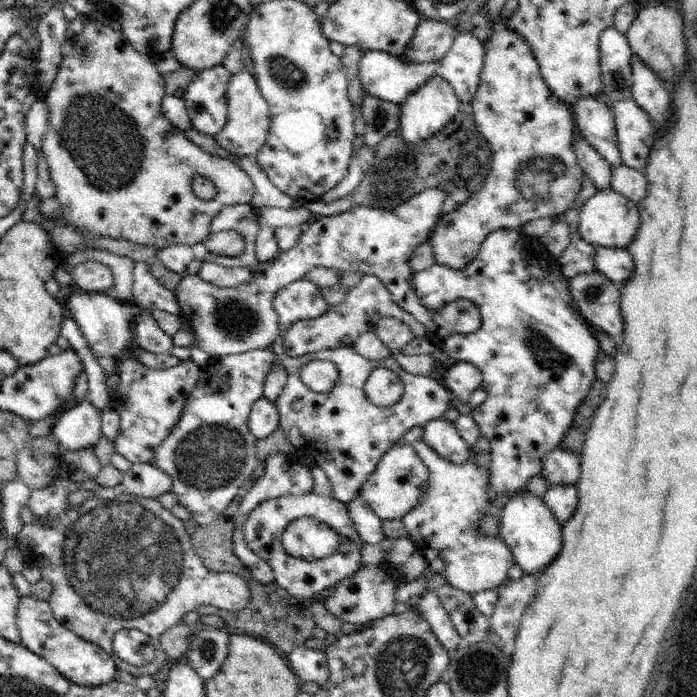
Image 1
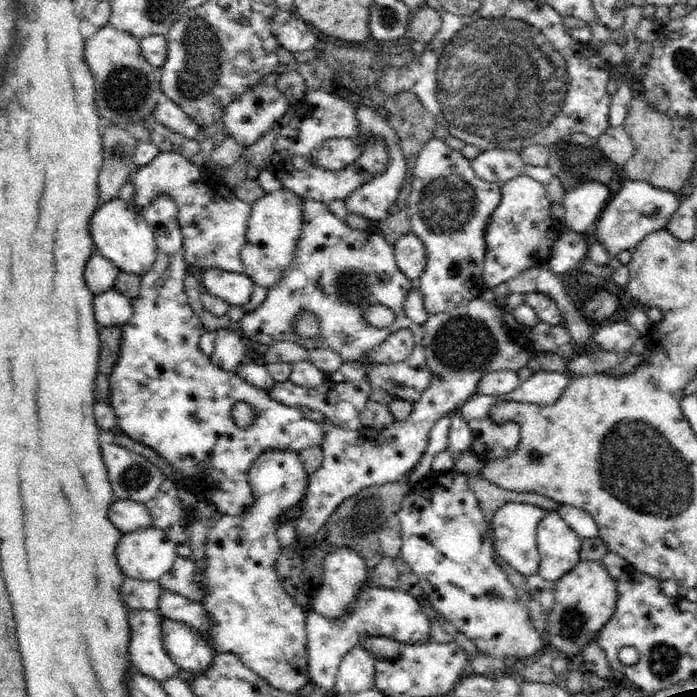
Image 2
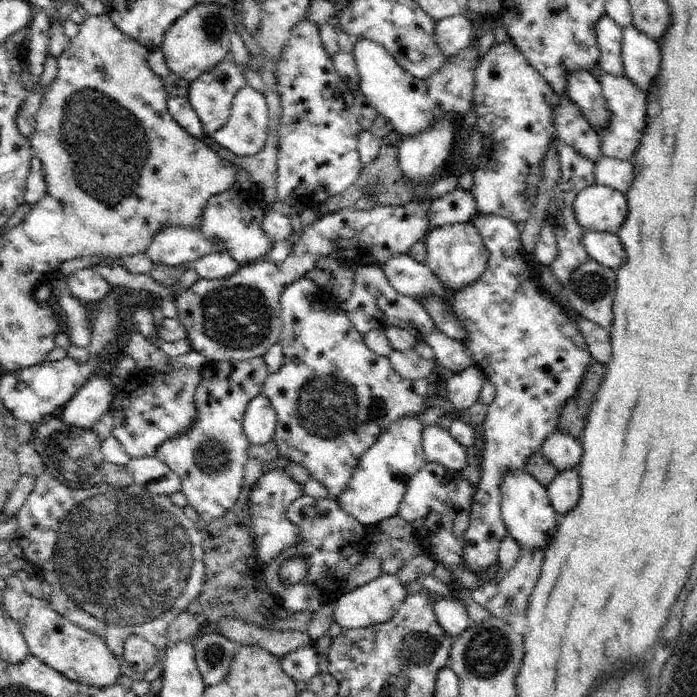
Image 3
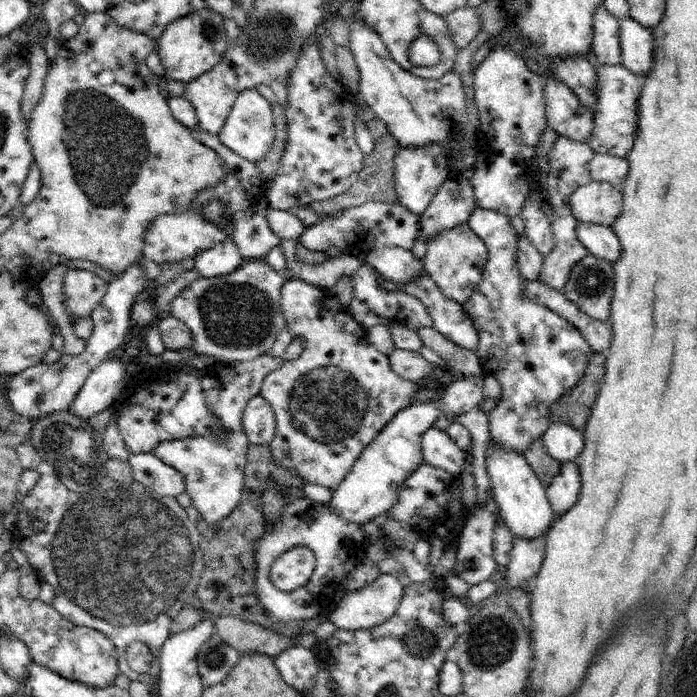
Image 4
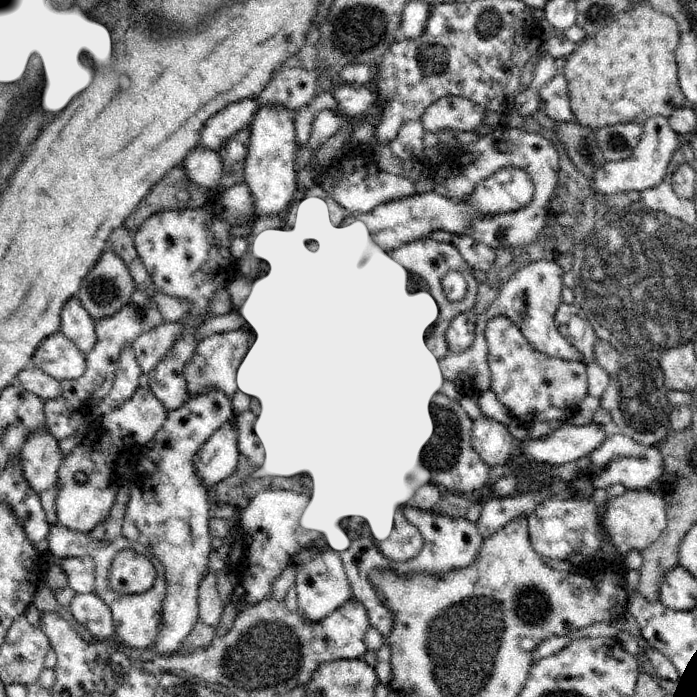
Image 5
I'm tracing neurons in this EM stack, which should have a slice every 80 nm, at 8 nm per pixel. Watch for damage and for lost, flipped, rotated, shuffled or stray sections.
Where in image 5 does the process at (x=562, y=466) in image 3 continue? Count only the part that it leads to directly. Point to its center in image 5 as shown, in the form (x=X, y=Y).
(x=205, y=166)

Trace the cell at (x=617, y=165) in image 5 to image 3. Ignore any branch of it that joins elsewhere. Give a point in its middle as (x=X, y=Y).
(x=183, y=690)

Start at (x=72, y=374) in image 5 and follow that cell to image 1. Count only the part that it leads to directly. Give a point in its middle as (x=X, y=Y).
(x=609, y=220)

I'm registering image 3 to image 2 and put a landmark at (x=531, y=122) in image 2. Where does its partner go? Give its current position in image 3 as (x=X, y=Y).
(x=106, y=509)

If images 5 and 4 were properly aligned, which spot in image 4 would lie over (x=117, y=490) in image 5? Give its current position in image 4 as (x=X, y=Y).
(x=480, y=111)

